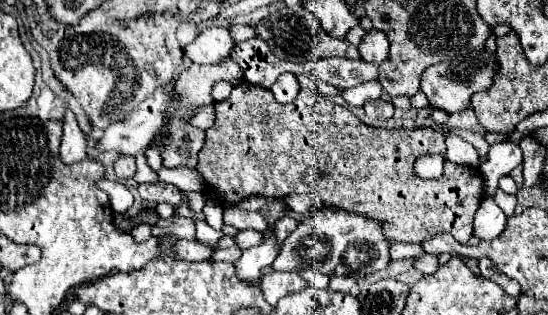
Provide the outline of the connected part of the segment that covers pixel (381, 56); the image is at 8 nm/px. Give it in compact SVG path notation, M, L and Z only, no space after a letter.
M371 29L363 37L363 43L357 49L359 49L359 55L361 55L363 61L373 63L373 65L381 65L389 57L389 41L387 41L387 35L383 31Z

